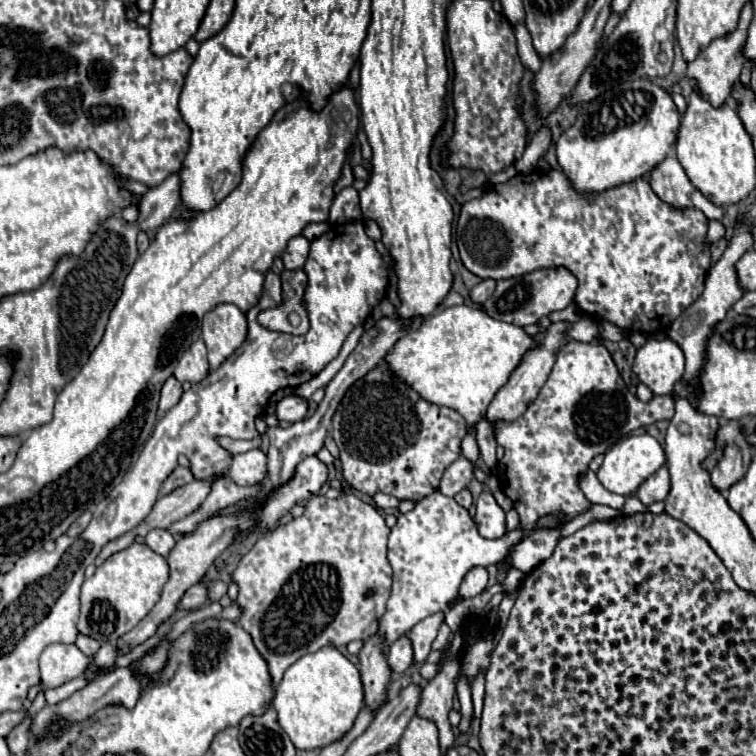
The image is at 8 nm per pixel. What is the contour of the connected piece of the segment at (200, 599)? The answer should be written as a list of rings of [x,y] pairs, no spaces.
[[[197,583],[193,585],[181,599],[179,607],[181,609],[199,609],[203,603],[207,603],[209,597],[207,597],[207,587],[203,583]]]

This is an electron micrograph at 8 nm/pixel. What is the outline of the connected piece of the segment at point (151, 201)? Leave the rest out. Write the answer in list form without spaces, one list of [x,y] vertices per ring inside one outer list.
[[[179,171],[169,175],[161,185],[151,187],[139,201],[137,225],[143,231],[155,231],[163,225],[181,203],[181,177]]]

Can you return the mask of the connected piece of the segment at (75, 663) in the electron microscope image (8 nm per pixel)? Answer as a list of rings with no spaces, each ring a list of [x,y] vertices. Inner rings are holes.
[[[51,643],[39,657],[41,681],[45,687],[59,687],[85,673],[89,657],[77,649],[77,645]]]

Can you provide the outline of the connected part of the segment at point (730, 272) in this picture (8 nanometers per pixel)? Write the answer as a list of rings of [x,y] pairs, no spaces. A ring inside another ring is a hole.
[[[739,223],[737,229],[735,229],[733,239],[731,239],[731,243],[729,243],[729,247],[727,247],[727,251],[725,251],[723,257],[715,263],[715,267],[711,267],[711,271],[707,273],[705,289],[703,289],[703,293],[699,295],[699,299],[695,299],[695,301],[671,323],[671,327],[669,327],[669,337],[679,343],[679,347],[681,347],[683,353],[685,353],[685,359],[687,359],[685,375],[683,375],[683,379],[685,379],[687,383],[695,383],[695,379],[697,379],[697,373],[699,373],[699,369],[701,369],[701,365],[703,365],[703,361],[705,361],[705,343],[707,343],[707,339],[709,339],[713,327],[715,327],[719,321],[725,319],[727,309],[733,307],[733,303],[743,295],[743,289],[741,289],[741,285],[739,285],[739,281],[737,281],[737,273],[735,273],[735,263],[737,263],[737,259],[739,259],[745,251],[751,249],[751,245],[753,245],[753,237],[751,237],[751,233],[749,233],[749,227],[743,225],[743,223]]]

